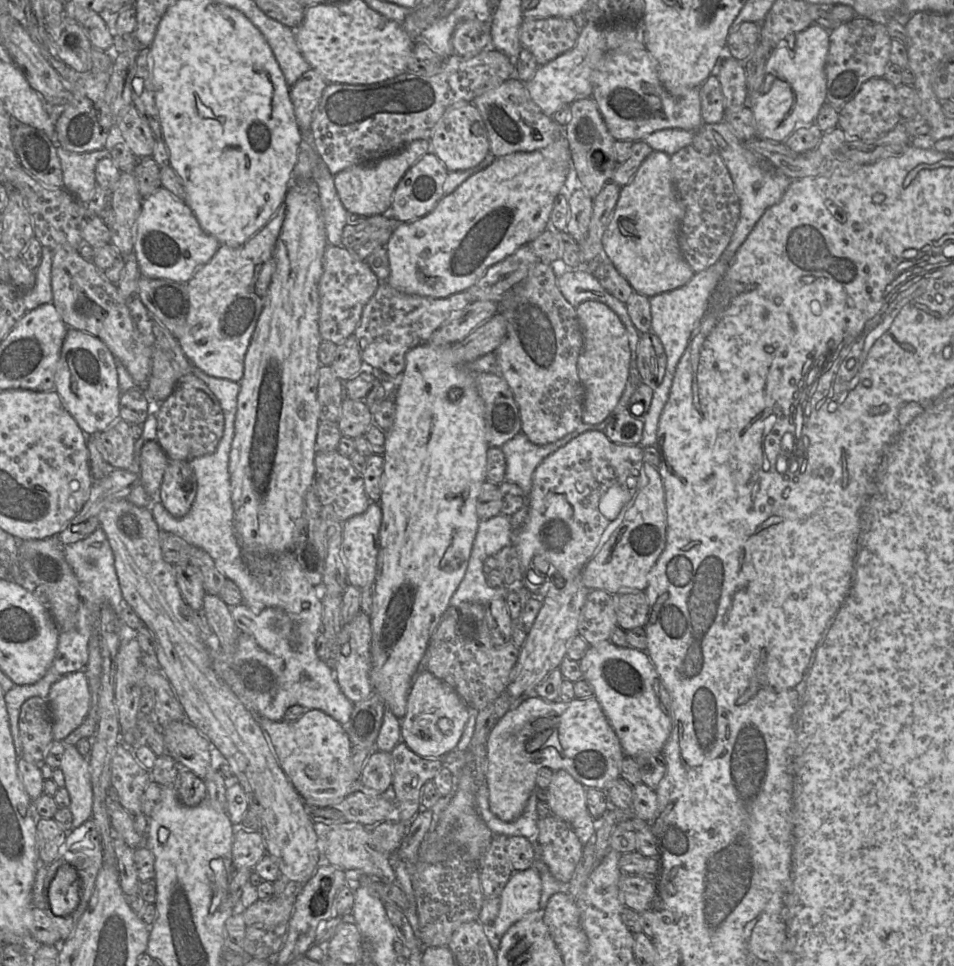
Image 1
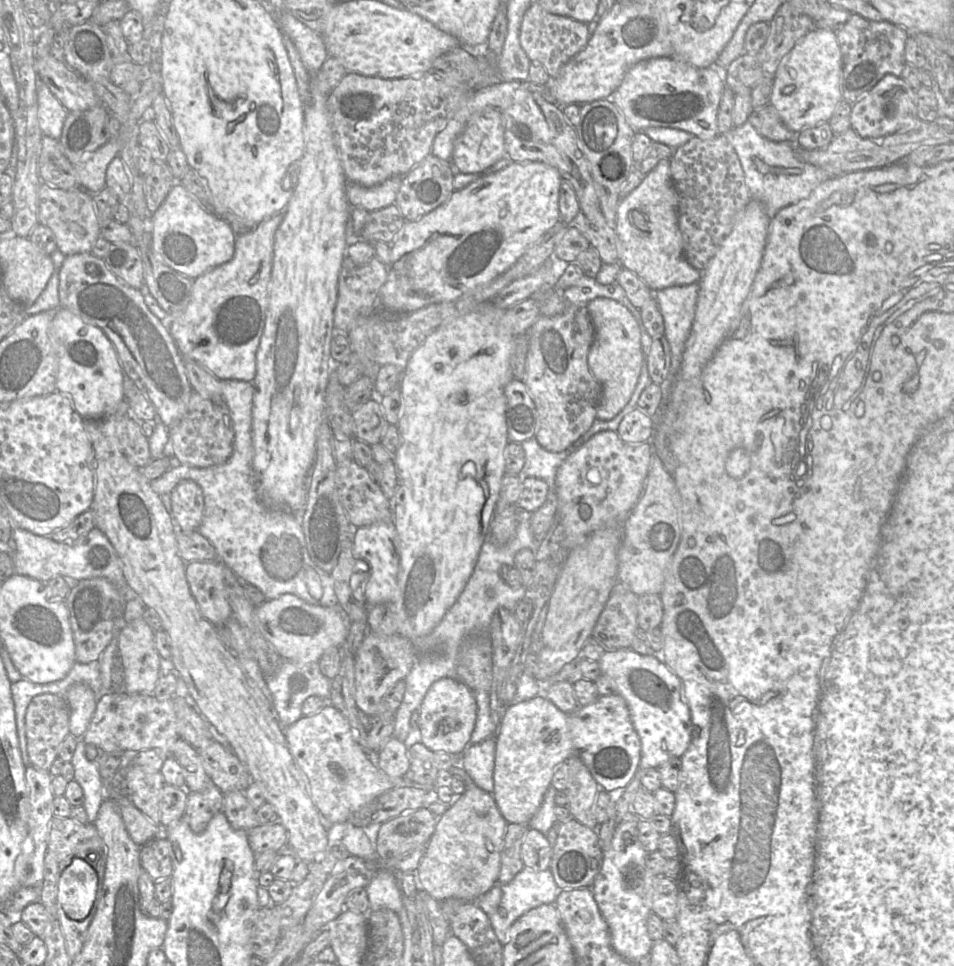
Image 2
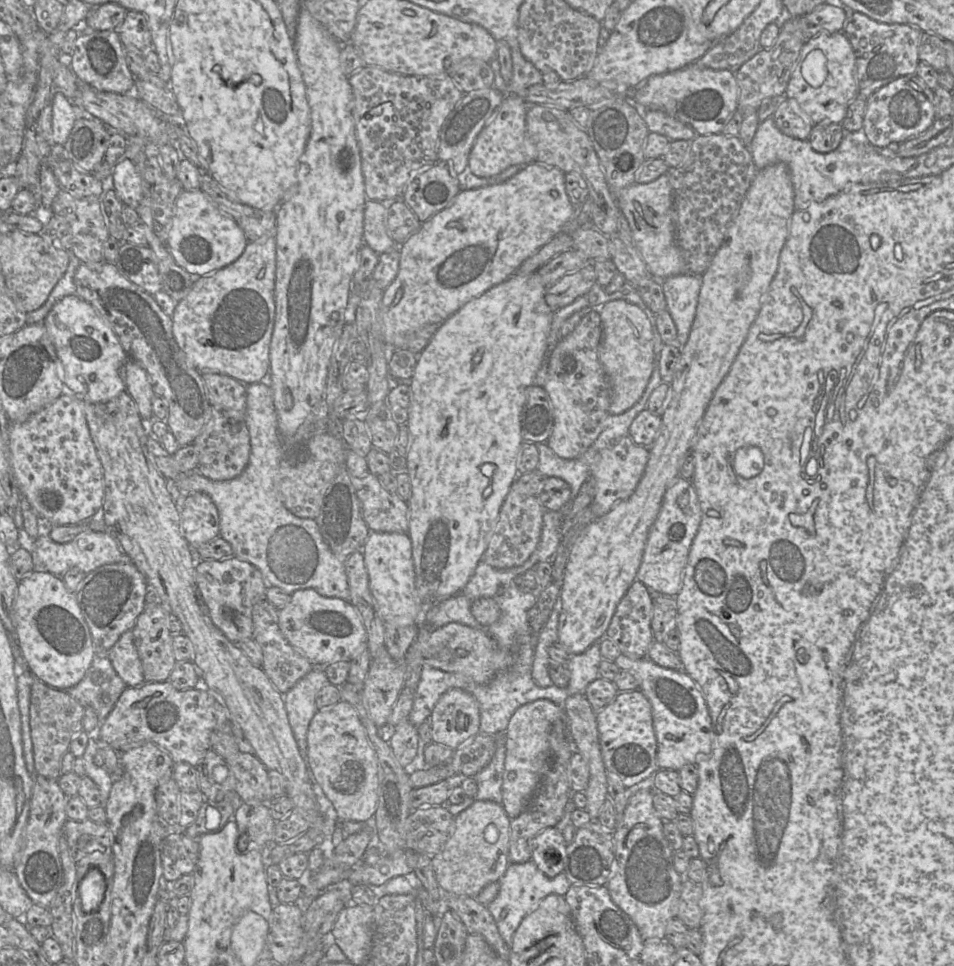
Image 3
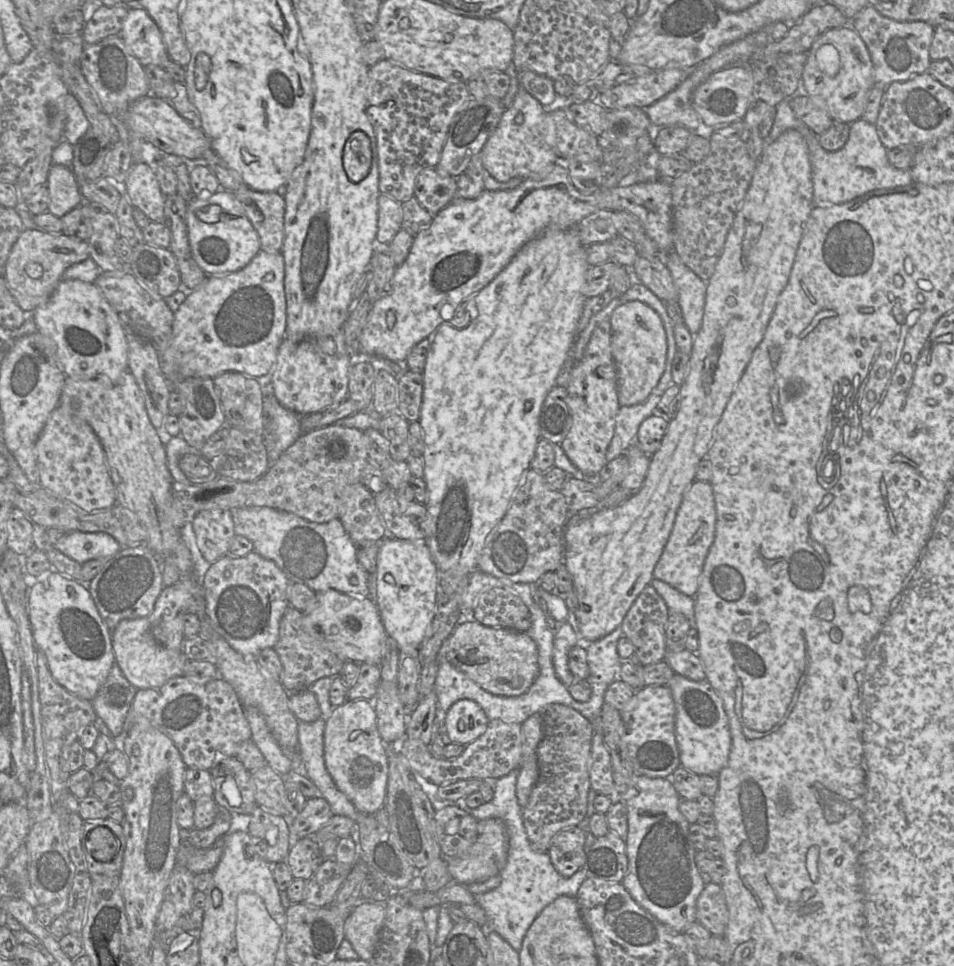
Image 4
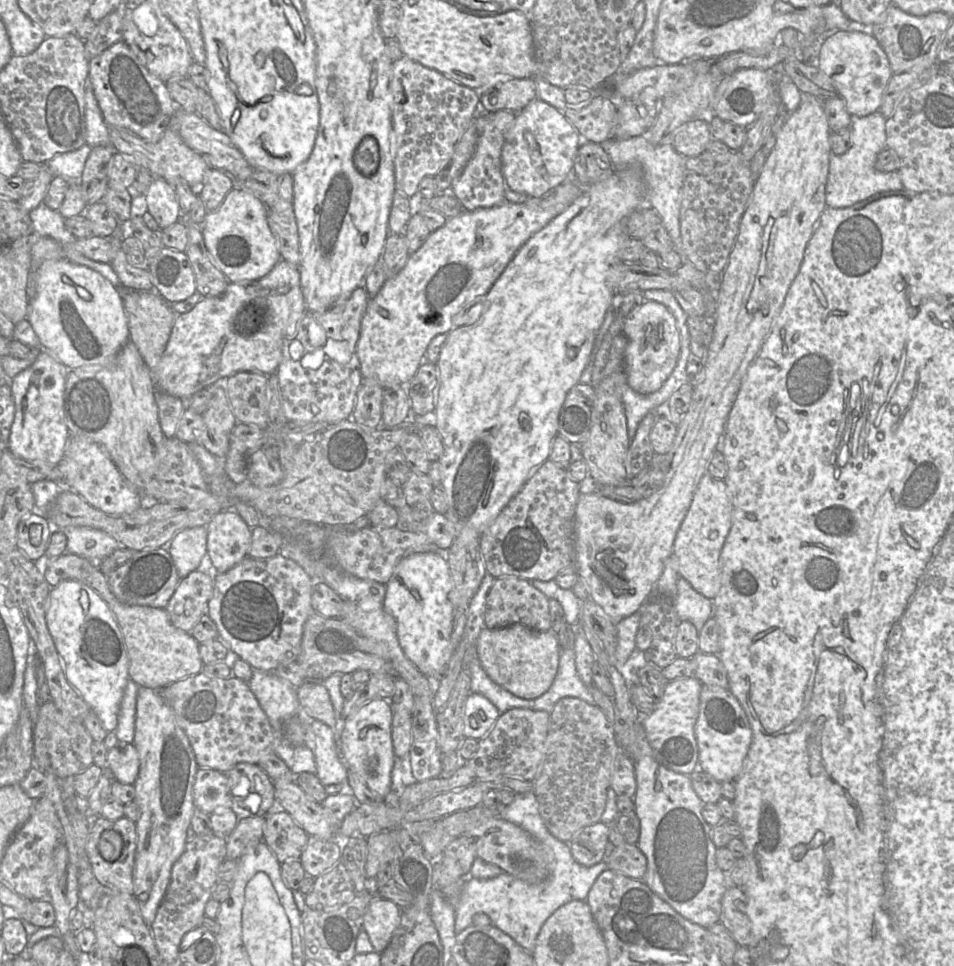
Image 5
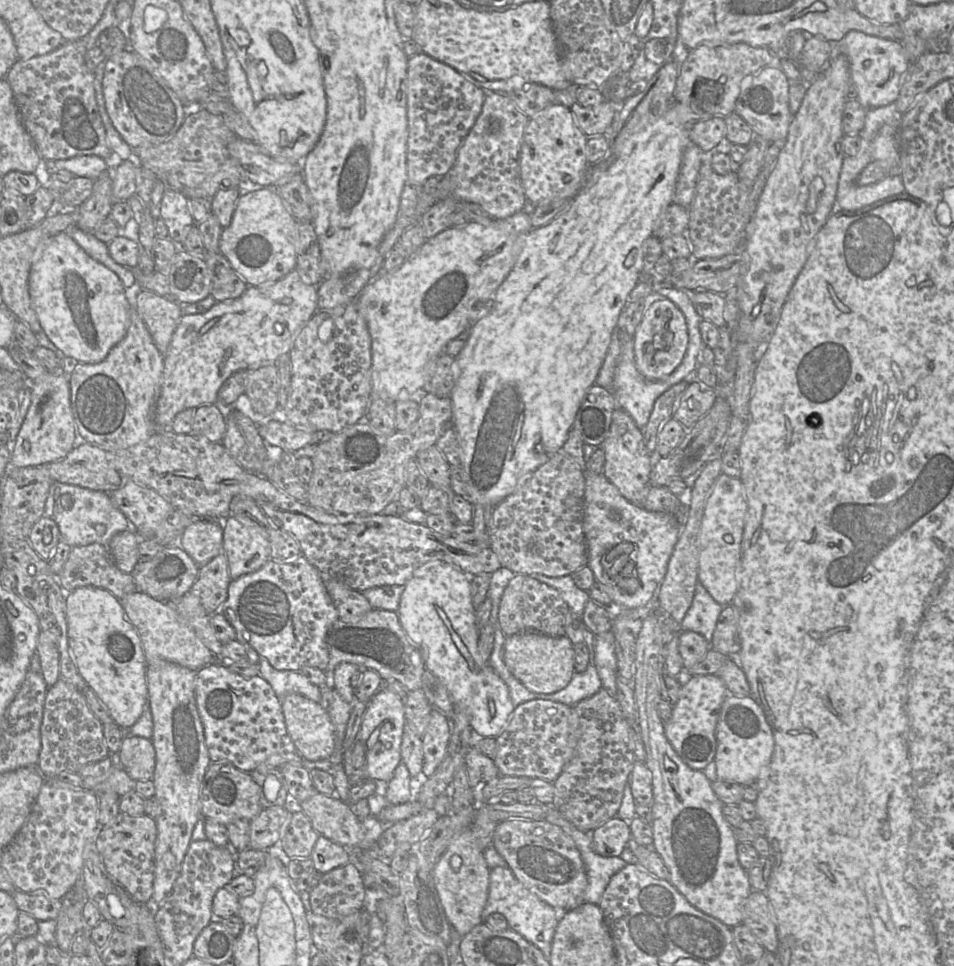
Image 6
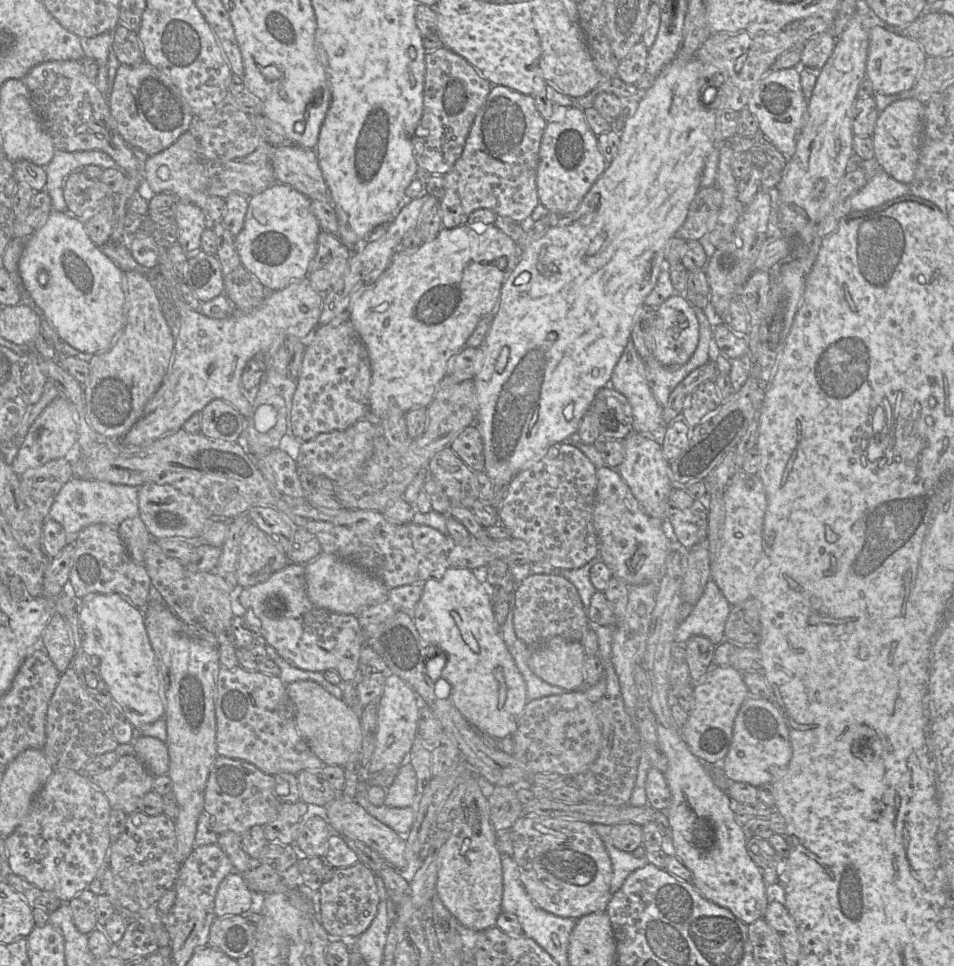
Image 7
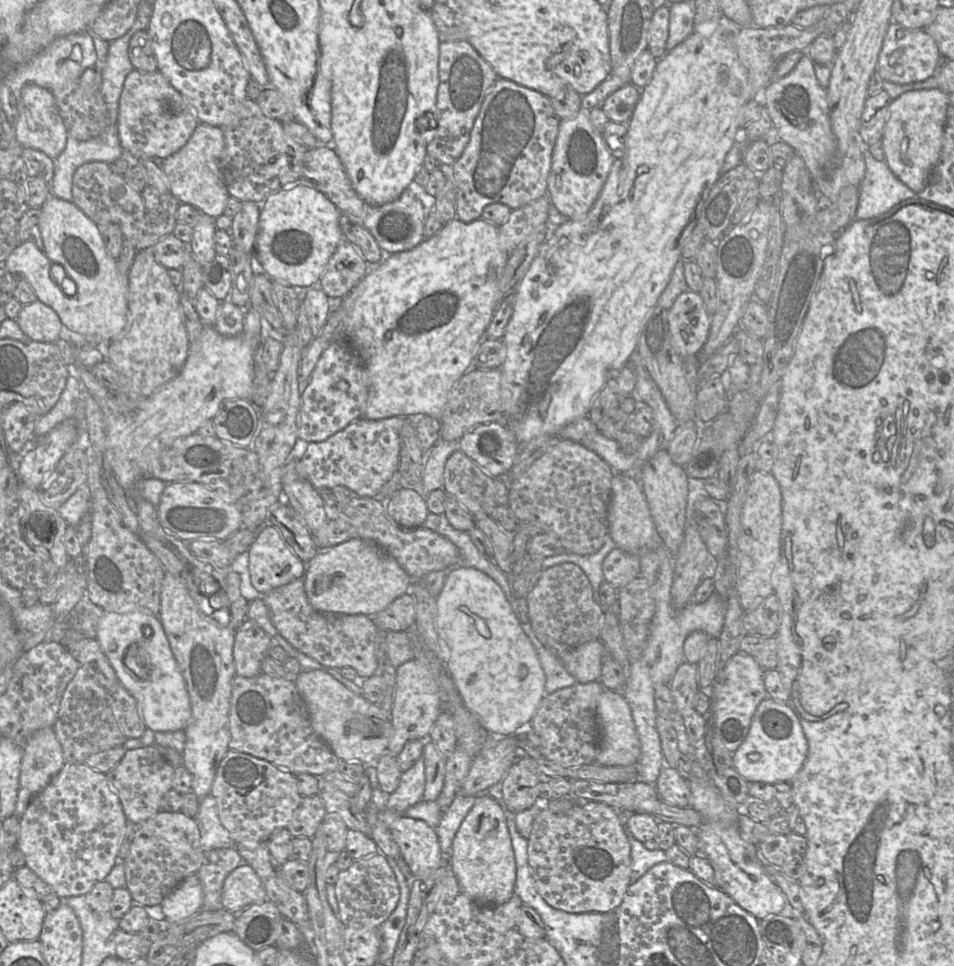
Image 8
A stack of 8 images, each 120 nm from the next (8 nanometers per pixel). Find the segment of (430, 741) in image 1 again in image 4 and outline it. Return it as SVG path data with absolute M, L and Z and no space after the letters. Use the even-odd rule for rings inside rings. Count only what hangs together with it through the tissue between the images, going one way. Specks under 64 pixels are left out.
M461 699L454 702L446 712L444 736L448 743L467 745L486 731L489 722L476 702Z

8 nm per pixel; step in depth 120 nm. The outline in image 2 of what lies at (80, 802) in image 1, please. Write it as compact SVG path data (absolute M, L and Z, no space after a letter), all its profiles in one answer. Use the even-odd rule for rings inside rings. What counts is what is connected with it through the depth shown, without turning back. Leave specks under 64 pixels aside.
M79 740L70 762L74 768L74 781L81 786L84 793L83 808L88 821L94 824L105 800L104 783L96 763L86 758L85 747L85 742Z

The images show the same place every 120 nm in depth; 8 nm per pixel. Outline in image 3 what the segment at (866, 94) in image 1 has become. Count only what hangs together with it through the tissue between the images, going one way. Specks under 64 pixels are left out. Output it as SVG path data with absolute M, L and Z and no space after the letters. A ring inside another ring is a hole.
M899 77L866 99L862 131L869 142L877 148L895 147L932 126L935 121L933 100L933 91L920 77Z

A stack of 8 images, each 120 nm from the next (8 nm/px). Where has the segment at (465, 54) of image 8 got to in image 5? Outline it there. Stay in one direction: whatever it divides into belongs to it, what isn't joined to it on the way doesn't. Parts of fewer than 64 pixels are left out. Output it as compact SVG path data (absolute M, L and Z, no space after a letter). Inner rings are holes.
M404 55L392 64L389 87L396 135L395 191L411 199L424 177L434 177L450 162L456 144L480 111L480 93Z

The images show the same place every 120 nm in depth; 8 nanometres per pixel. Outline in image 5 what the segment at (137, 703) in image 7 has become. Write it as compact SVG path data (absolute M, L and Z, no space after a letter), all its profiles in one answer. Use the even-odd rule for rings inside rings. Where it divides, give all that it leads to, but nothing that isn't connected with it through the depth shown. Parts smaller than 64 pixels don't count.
M63 580L50 591L46 624L64 664L68 682L96 714L105 730L114 731L130 677L124 637L108 604L86 584L77 580Z

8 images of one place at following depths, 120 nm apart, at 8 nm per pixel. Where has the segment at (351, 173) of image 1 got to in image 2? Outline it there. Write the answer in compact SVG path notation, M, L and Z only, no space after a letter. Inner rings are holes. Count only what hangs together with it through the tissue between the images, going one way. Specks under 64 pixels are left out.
M394 176L384 182L365 187L347 180L345 193L350 208L362 208L368 212L385 208L395 203L402 177Z

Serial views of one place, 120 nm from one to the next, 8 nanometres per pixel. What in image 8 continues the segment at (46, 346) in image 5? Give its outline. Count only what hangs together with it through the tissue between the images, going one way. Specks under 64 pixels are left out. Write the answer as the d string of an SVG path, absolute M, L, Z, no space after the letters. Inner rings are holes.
M49 195L40 208L40 218L32 235L24 242L19 243L3 263L3 267L14 275L23 276L35 291L37 300L51 307L59 316L62 324L73 332L84 335L89 342L98 343L97 347L104 347L117 336L125 327L128 312L128 275L124 275L117 266L117 260L106 251L98 225L86 216L73 202Z

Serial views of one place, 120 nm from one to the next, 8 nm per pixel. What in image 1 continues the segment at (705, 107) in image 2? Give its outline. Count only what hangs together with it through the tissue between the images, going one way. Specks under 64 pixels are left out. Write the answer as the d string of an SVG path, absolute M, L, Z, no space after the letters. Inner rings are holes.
M647 49L607 52L593 71L591 82L591 98L616 141L640 141L655 131L679 128L695 133L692 145L698 152L708 155L714 151L709 140L697 132L703 124L699 88L681 95L669 93L660 82L657 61Z

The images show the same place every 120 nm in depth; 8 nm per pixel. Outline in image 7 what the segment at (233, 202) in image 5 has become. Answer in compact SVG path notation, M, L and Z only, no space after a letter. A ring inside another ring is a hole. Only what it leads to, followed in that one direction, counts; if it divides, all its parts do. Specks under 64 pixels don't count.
M274 183L262 192L248 198L244 225L235 244L242 265L253 273L267 290L279 290L293 280L307 278L310 261L316 254L321 227L311 211L311 200L289 184Z

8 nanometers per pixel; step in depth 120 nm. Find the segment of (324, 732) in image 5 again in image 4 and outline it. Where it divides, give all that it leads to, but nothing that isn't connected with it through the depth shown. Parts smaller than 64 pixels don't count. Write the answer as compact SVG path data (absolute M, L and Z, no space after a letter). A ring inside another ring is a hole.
M323 677L315 681L311 684L307 689L309 689L316 697L320 709L321 709L321 717L312 722L305 722L298 720L298 749L295 754L301 756L304 770L306 776L311 779L311 781L315 784L318 790L321 792L321 798L324 798L333 813L333 815L346 816L351 818L357 823L360 823L364 818L364 815L359 812L349 798L341 792L329 772L326 769L325 761L324 761L324 730L326 721L329 718L329 709L330 709L330 701L327 696L326 687L324 685L327 684L327 677Z

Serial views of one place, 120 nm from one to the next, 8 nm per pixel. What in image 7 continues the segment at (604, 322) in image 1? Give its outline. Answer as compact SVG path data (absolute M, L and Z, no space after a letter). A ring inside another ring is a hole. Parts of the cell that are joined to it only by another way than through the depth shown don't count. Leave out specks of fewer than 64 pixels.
M686 294L672 295L657 308L653 357L663 366L682 365L694 353L698 341L699 322L693 305Z

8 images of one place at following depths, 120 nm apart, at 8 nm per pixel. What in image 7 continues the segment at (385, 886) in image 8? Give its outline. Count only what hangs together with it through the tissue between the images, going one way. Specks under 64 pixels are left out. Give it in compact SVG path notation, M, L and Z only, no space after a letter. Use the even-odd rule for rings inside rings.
M358 862L349 867L336 869L332 878L319 889L321 924L332 937L358 937L374 919L380 897L376 875L365 864Z

